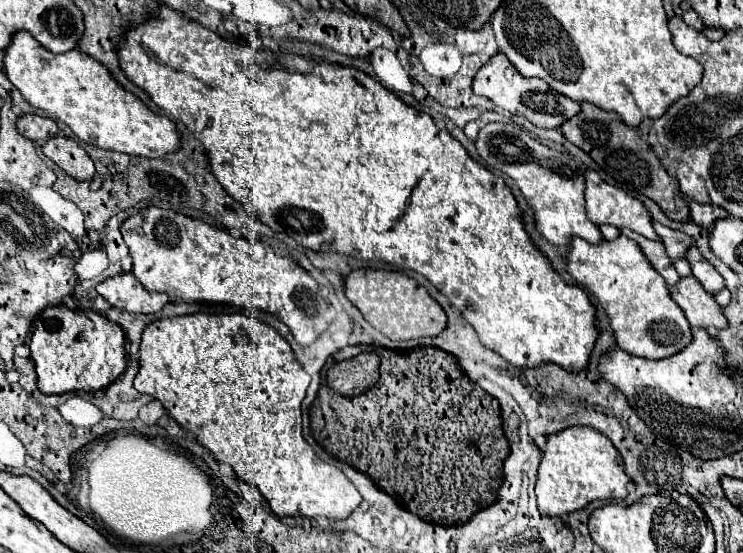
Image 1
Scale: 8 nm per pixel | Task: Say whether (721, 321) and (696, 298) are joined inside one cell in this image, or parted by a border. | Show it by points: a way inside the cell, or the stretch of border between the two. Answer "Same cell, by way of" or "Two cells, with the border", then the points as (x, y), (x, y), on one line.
Same cell, by way of (705, 313)

